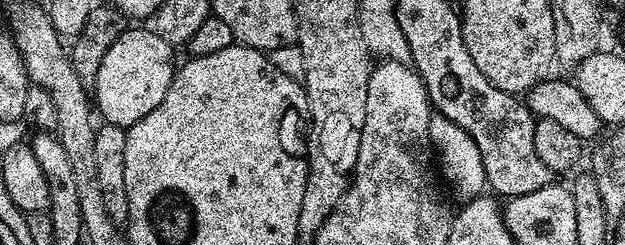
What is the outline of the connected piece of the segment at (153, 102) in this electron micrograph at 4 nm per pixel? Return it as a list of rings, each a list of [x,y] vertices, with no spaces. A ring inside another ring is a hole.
[[[127,27],[118,35],[116,42],[112,42],[112,50],[108,50],[108,54],[105,55],[105,60],[101,63],[98,81],[94,85],[95,91],[98,91],[98,96],[96,92],[97,105],[99,102],[105,116],[103,119],[108,124],[129,126],[136,123],[140,118],[144,118],[144,114],[152,114],[152,110],[156,110],[156,106],[160,106],[160,102],[164,102],[164,94],[168,94],[170,83],[174,81],[176,71],[176,63],[174,64],[175,49],[159,32],[153,31],[149,27],[130,27]]]

